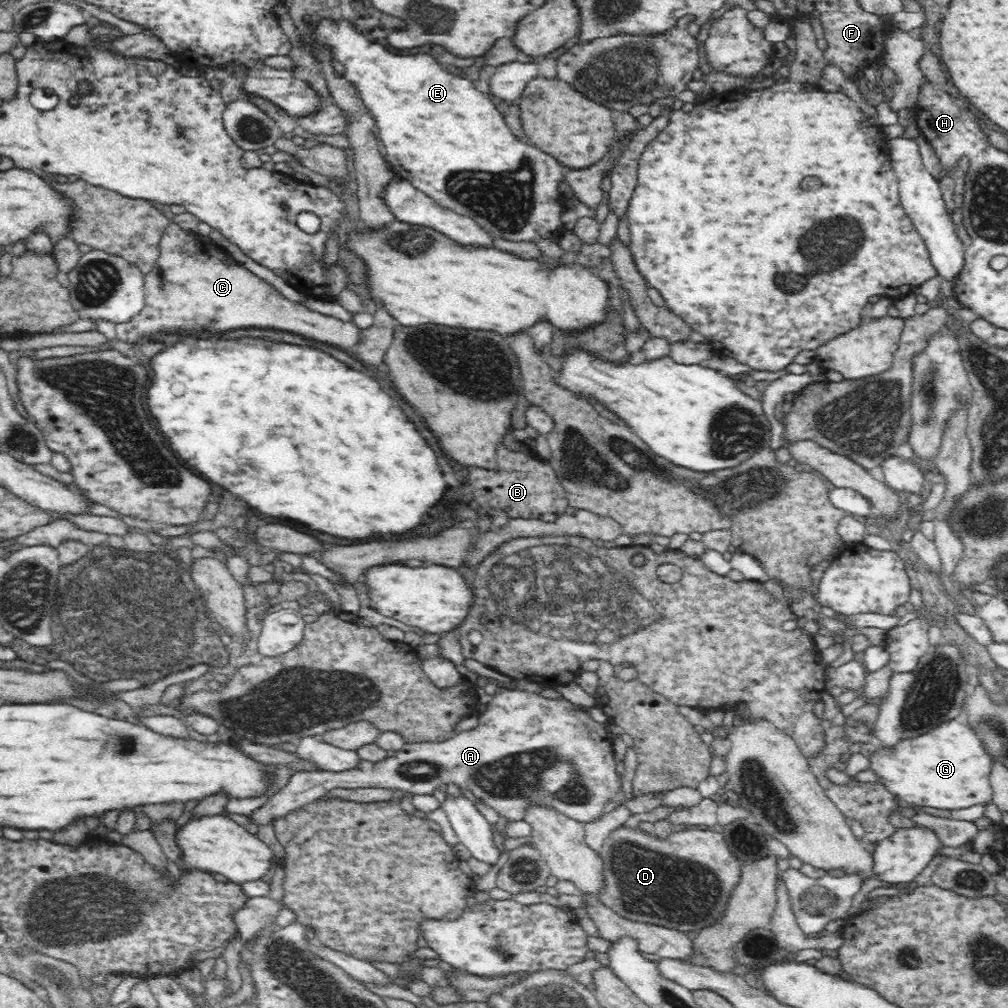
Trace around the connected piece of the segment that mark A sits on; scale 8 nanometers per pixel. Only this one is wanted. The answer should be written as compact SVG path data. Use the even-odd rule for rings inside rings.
M501 689L493 697L485 710L480 712L474 728L455 734L444 742L404 743L394 757L379 764L361 760L359 766L350 771L293 772L290 780L276 794L272 794L260 808L250 813L248 820L258 826L272 824L276 818L319 800L333 788L402 790L408 794L432 795L436 792L435 788L445 789L448 784L472 792L472 796L483 806L493 808L508 822L524 820L524 814L530 806L545 806L583 823L597 820L606 803L622 792L622 777L616 772L604 724L594 721L586 708L562 698L545 698L519 689Z

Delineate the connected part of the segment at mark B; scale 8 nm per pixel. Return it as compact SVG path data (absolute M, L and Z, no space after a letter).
M503 443L498 446L496 460L498 465L496 470L471 467L464 482L470 486L474 494L474 503L482 507L480 523L476 525L478 529L485 531L493 528L490 519L483 518L483 514L490 507L502 509L509 518L542 519L544 521L553 521L560 513L566 512L569 504L567 492L548 462L522 454L519 450L510 450Z

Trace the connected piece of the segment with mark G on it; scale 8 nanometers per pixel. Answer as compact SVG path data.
M960 718L942 721L930 732L900 742L890 750L878 747L869 760L869 769L880 776L887 790L910 804L955 810L992 803L989 776L993 772L993 759Z

